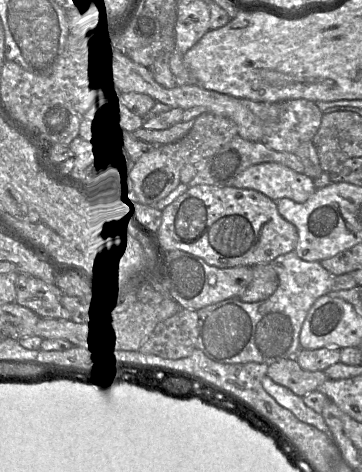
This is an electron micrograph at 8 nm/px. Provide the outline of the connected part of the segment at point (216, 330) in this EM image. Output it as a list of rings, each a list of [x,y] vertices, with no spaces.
[[[295,251],[278,256],[270,264],[278,274],[279,285],[267,299],[247,303],[239,298],[228,298],[199,311],[197,348],[212,360],[226,364],[258,362],[270,365],[281,359],[295,357],[301,349],[300,331],[303,322],[317,299],[331,293],[332,275],[319,261],[302,260]]]

